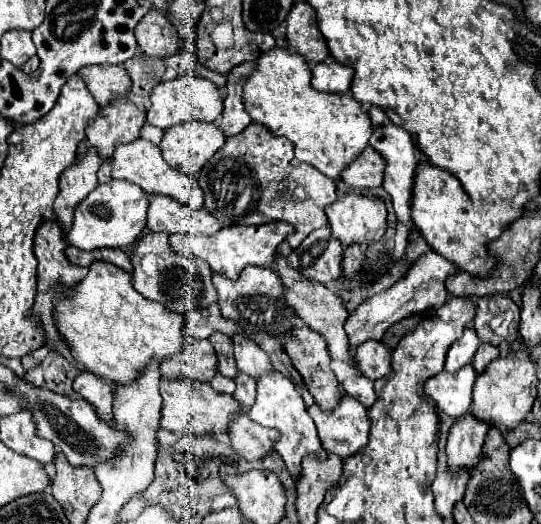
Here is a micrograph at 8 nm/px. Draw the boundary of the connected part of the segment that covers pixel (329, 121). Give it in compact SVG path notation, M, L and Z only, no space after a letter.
M281 47L261 53L243 85L243 103L255 123L263 123L275 137L287 137L295 145L293 165L309 163L333 181L341 179L353 189L381 187L385 161L373 147L365 147L369 145L371 123L363 113L361 103L351 95L321 93L313 89L311 71L299 53Z

